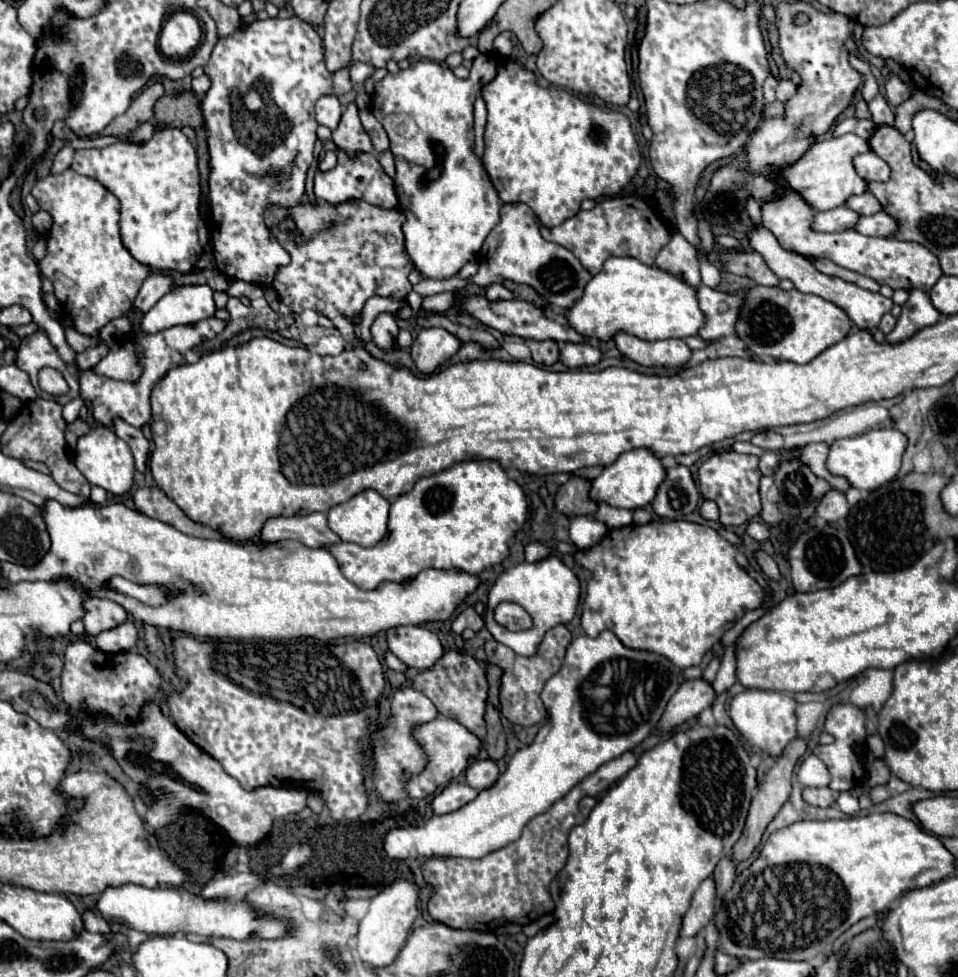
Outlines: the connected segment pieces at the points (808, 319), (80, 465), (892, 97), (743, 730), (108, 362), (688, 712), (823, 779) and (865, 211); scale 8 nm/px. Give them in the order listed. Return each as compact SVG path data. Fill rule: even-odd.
M751 285L745 293L745 305L735 329L757 357L809 363L849 333L851 319L841 307L819 295L805 295L797 289L783 291L779 287Z
M99 425L99 427L91 429L87 435L83 435L77 441L75 465L77 465L77 469L85 475L85 479L91 485L99 485L99 487L103 487L105 491L109 491L113 495L123 495L133 485L133 471L135 471L135 467L133 467L131 449L129 449L129 445L123 439L119 439L113 433L113 429L109 429L105 425Z
M893 73L887 77L885 89L887 89L885 97L887 97L889 105L899 105L899 103L907 101L907 99L911 97L911 93L913 93L913 85L901 81L901 79L899 79L897 75L893 75Z
M745 689L733 697L729 715L743 737L755 753L763 755L781 755L781 751L797 737L797 701L793 695L783 691L765 691L765 689Z
M133 343L111 347L109 355L105 355L105 359L101 359L101 363L93 367L93 373L99 373L111 379L135 381L141 375L141 367L133 355Z
M701 677L701 679L683 681L679 691L671 697L671 701L661 717L659 729L671 731L675 725L689 721L691 717L697 717L703 709L713 705L715 697L717 697L717 693L707 679Z
M809 755L801 763L801 767L797 771L797 779L803 787L827 787L831 781L831 775L819 757Z
M865 191L863 195L849 197L847 207L857 211L859 215L873 215L873 213L881 211L881 203L877 203L877 199L873 199L873 195L869 191Z

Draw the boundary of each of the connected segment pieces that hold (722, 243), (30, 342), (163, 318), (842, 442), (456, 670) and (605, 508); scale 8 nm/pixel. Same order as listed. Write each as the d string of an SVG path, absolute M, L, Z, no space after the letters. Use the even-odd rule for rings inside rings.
M719 235L719 237L715 237L715 245L730 250L741 249L740 242L730 235Z
M35 331L33 335L21 339L21 345L19 345L19 349L17 349L17 361L15 361L15 363L17 363L19 369L23 369L23 371L31 377L31 383L33 383L33 387L35 387L35 391L37 391L39 397L43 397L43 399L53 399L53 401L57 401L57 403L61 403L61 405L65 405L65 403L69 403L71 399L79 397L79 381L77 381L75 371L71 371L71 369L59 359L55 347L49 343L49 339L47 339L47 335L45 335L43 331ZM43 367L53 367L53 369L57 369L57 371L63 373L63 377L65 377L65 381L67 381L67 385L69 385L69 393L67 393L67 395L49 395L49 393L45 393L45 391L37 385L37 373L39 373L39 369L43 369Z
M181 285L161 297L143 317L141 329L157 333L173 325L187 325L215 313L213 289L209 285Z
M871 429L863 435L839 439L831 445L827 457L827 469L833 475L843 475L855 489L875 491L887 481L895 479L901 469L901 457L907 447L907 437L897 429Z
M445 649L443 657L429 669L415 675L413 685L415 691L425 693L437 711L449 719L457 719L463 727L467 727L471 733L475 733L479 739L485 737L485 705L487 705L487 677L477 659L471 653Z
M599 503L599 509L595 513L595 519L597 521L603 521L609 529L617 529L617 527L631 525L631 511L629 509L613 507L609 503Z

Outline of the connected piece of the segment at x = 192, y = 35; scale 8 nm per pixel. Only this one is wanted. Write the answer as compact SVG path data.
M175 11L165 21L159 47L167 57L183 57L189 55L201 41L201 27L193 13Z

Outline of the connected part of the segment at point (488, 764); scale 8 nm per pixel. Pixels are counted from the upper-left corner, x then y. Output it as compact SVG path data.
M485 759L485 761L473 761L467 771L465 771L465 777L467 777L467 783L477 789L477 791L483 791L485 787L491 787L497 777L499 777L499 771L497 771L497 765L491 761L491 759Z

